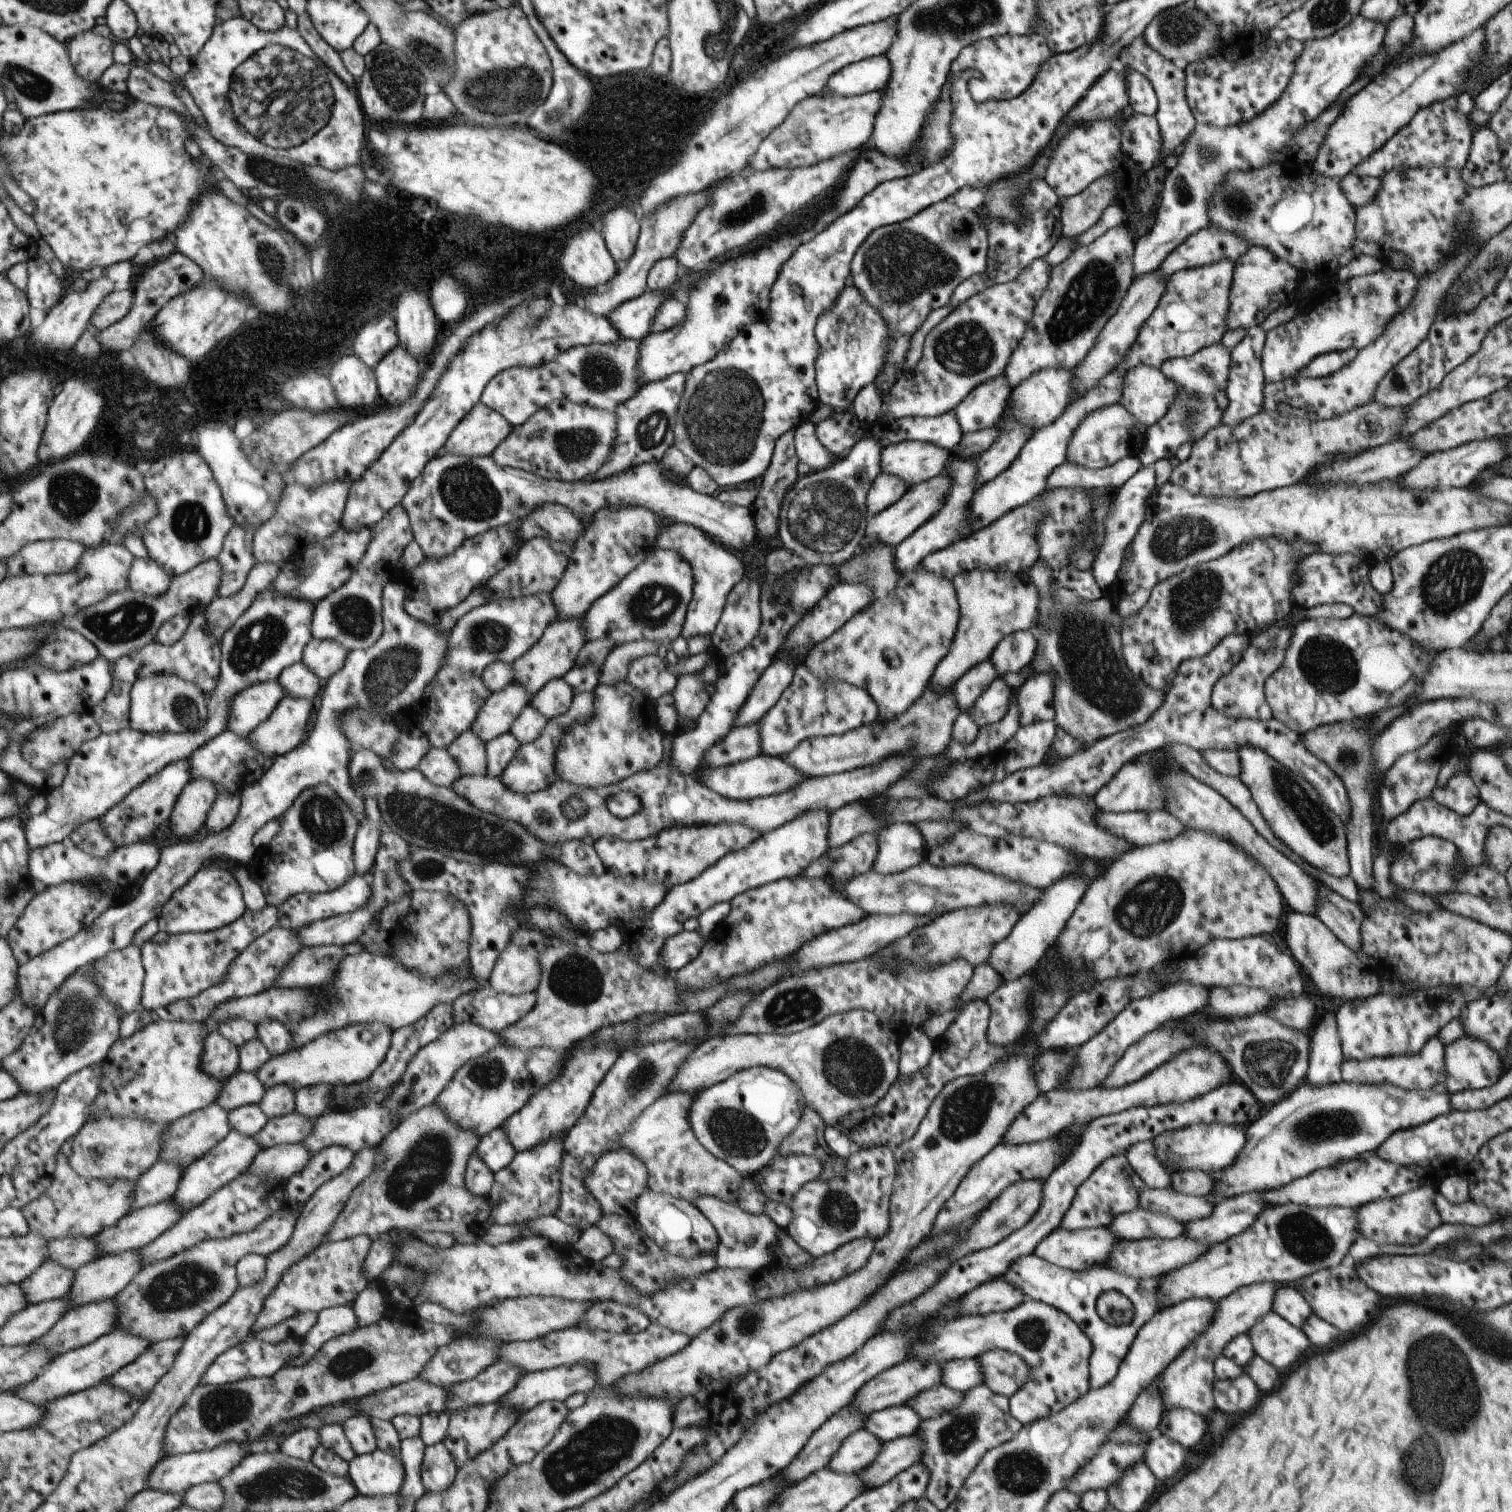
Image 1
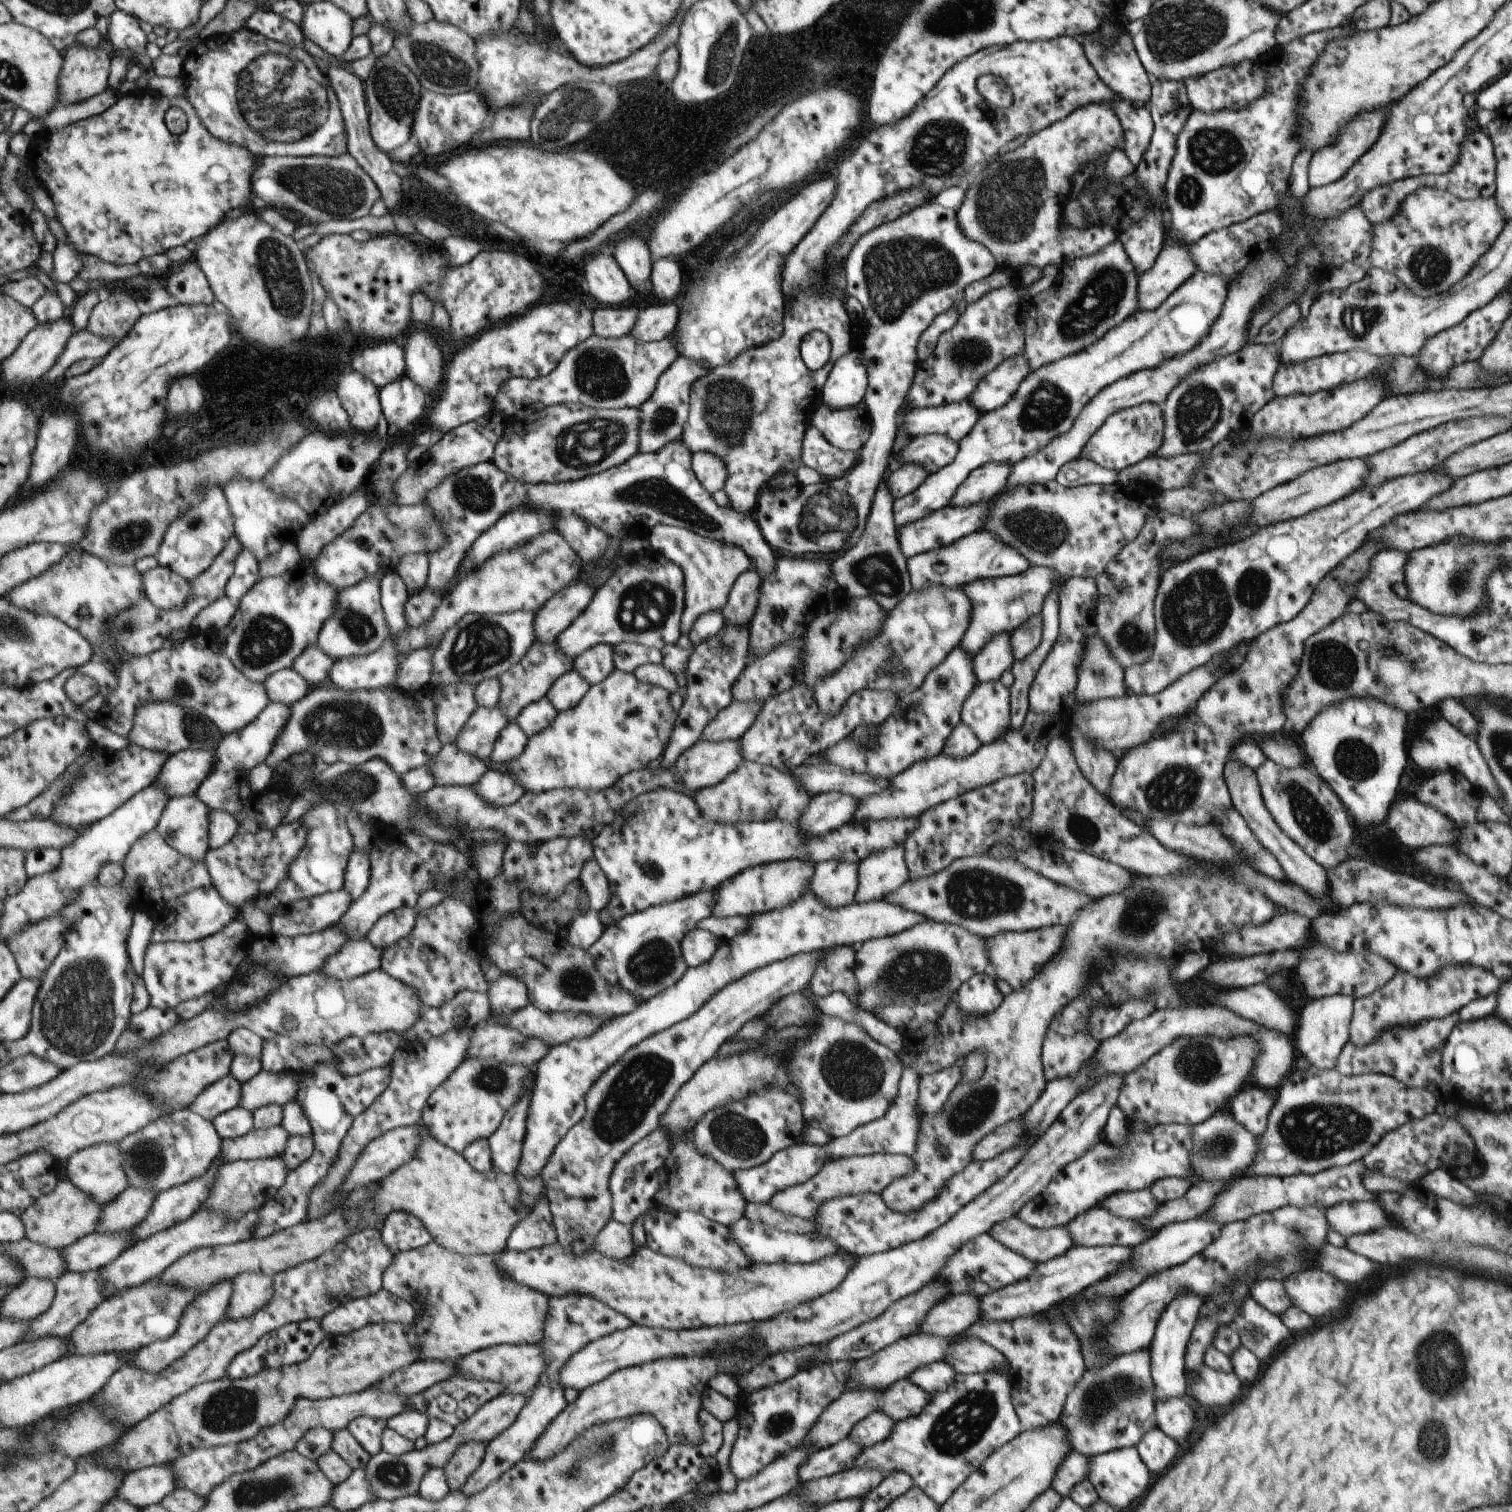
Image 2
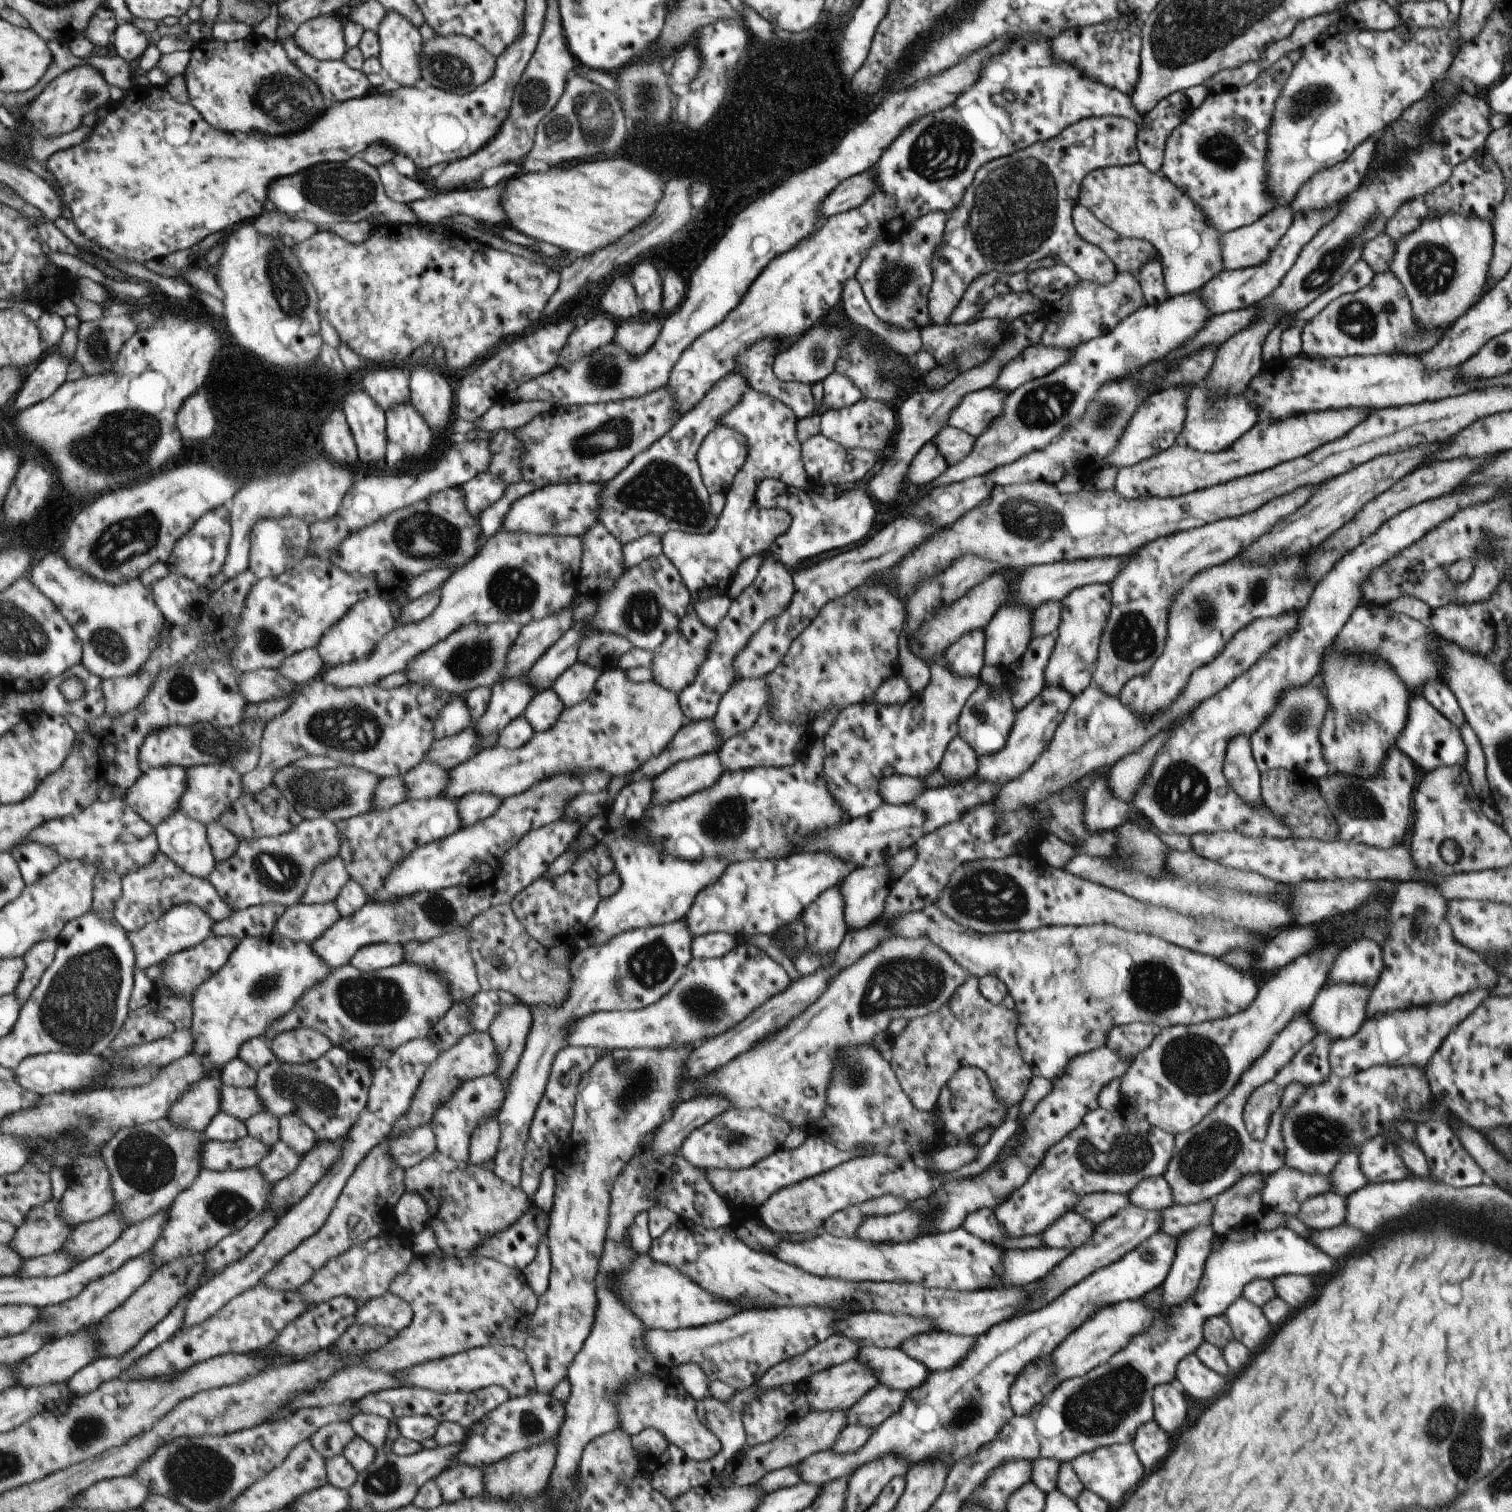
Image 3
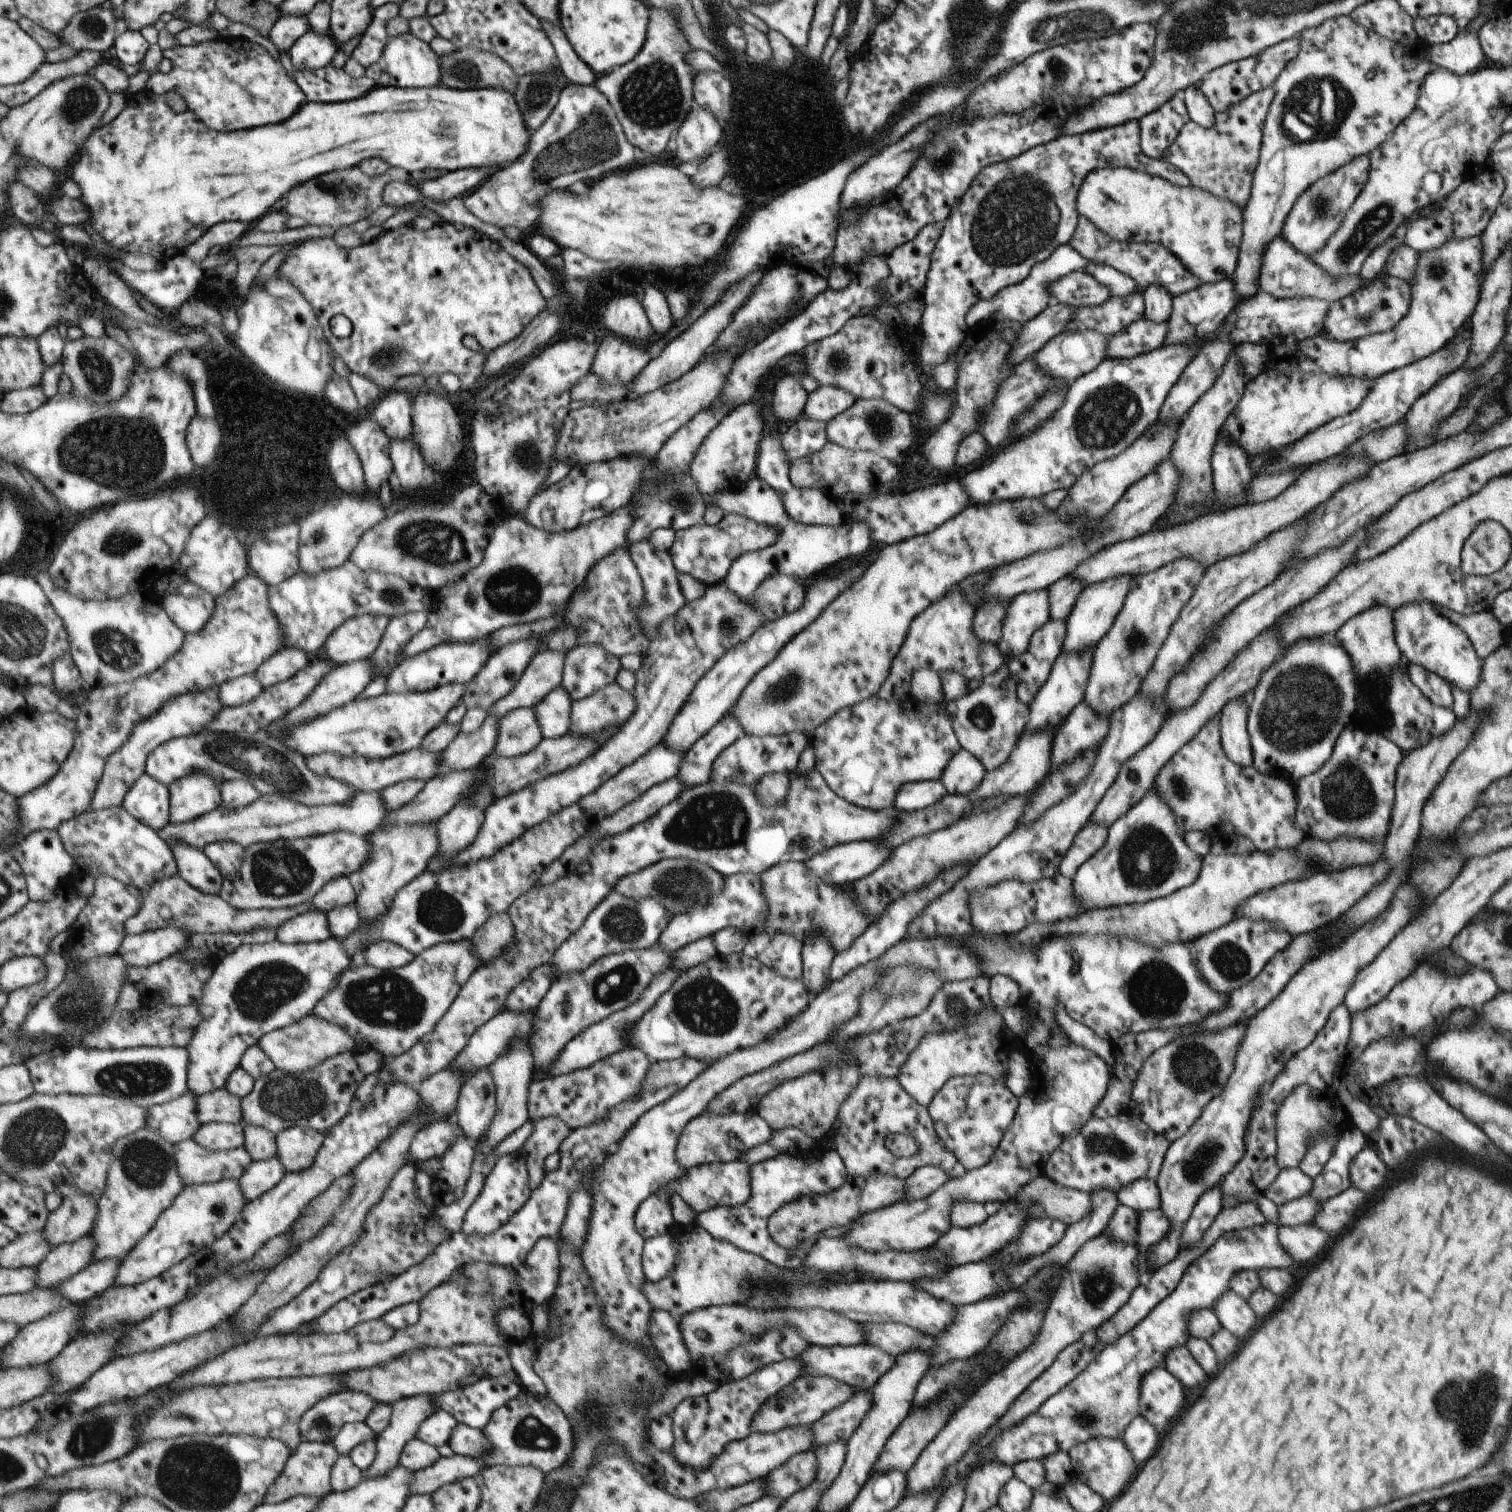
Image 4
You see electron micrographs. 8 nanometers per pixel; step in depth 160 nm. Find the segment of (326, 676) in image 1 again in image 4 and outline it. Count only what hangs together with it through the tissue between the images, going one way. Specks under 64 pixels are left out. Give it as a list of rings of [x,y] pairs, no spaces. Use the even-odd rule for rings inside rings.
[[[297,648],[281,649],[272,659],[261,664],[258,675],[265,689],[287,681],[312,663],[313,656]]]

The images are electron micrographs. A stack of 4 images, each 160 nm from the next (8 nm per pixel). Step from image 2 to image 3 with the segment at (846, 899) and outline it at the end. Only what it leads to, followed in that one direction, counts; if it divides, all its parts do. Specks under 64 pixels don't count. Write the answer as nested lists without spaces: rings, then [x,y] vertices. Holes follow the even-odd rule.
[[[831,886],[823,890],[800,915],[805,924],[807,952],[827,954],[839,947],[845,932],[845,912],[843,912],[841,888]]]

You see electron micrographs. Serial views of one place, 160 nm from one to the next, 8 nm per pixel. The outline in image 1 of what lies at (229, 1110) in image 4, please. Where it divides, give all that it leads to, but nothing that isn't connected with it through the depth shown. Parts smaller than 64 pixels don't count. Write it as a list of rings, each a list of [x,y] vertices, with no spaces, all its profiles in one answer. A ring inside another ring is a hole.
[[[379,1021],[350,1024],[321,1035],[319,1039],[300,1050],[295,1049],[284,1055],[269,1059],[259,1070],[259,1080],[267,1090],[277,1085],[287,1085],[299,1089],[327,1083],[328,1085],[352,1085],[370,1079],[382,1065],[389,1052],[394,1030]]]

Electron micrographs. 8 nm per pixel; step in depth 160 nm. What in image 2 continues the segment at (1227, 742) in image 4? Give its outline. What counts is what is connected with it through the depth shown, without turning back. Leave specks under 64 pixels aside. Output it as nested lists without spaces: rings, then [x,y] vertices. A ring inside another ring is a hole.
[[[1226,759],[1224,764],[1224,781],[1232,802],[1233,808],[1241,815],[1245,824],[1249,827],[1255,840],[1261,844],[1264,849],[1269,850],[1269,854],[1273,852],[1273,858],[1279,860],[1281,870],[1289,876],[1289,880],[1293,880],[1299,888],[1307,890],[1313,896],[1325,896],[1325,870],[1321,866],[1317,866],[1311,858],[1307,858],[1290,838],[1275,824],[1273,817],[1265,808],[1263,799],[1261,798],[1259,783],[1256,779],[1254,769],[1245,766],[1237,759]]]

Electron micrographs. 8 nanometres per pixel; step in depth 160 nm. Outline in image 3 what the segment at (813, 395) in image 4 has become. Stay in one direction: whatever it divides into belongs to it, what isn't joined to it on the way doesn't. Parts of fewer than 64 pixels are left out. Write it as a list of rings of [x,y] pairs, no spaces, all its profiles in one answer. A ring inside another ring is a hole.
[[[832,372],[822,381],[821,405],[838,410],[858,402],[863,396],[848,377]]]

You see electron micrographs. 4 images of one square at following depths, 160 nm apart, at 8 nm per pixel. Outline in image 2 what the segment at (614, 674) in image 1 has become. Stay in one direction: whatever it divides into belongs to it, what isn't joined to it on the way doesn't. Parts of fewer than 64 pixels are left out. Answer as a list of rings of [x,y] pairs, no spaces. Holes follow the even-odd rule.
[[[621,641],[612,645],[612,661],[614,668],[626,673],[632,673],[637,667],[661,662],[660,650],[637,643]]]

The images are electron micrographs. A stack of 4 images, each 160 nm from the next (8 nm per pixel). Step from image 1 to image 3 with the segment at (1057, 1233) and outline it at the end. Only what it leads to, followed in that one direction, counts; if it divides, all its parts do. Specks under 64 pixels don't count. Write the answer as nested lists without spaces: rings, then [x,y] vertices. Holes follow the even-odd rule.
[[[981,1208],[979,1212],[971,1212],[965,1216],[961,1228],[965,1228],[969,1234],[979,1236],[981,1240],[997,1246],[1001,1250],[1037,1250],[1045,1248],[1039,1234],[1028,1236],[1009,1236],[1005,1228],[1001,1228],[1001,1222],[995,1220],[993,1212],[989,1208]]]

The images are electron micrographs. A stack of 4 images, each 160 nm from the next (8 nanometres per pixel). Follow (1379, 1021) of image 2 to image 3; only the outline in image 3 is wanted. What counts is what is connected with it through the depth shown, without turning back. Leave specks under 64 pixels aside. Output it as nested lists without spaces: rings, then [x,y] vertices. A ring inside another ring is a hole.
[[[1423,880],[1399,884],[1389,906],[1389,936],[1381,942],[1383,972],[1379,974],[1377,984],[1365,1002],[1364,1020],[1385,1012],[1403,1010],[1411,1004],[1441,1004],[1455,994],[1497,984],[1499,978],[1493,974],[1495,970],[1491,970],[1491,966],[1487,966],[1483,960],[1479,962],[1477,954],[1453,940],[1449,924],[1445,924],[1443,918],[1445,904],[1447,900]]]

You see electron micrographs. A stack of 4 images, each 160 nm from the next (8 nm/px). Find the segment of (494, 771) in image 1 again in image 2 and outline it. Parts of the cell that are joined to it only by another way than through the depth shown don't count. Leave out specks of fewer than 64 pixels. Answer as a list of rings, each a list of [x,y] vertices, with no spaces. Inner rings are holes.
[[[509,721],[497,735],[489,760],[494,763],[515,758],[521,754],[528,737],[515,721]]]

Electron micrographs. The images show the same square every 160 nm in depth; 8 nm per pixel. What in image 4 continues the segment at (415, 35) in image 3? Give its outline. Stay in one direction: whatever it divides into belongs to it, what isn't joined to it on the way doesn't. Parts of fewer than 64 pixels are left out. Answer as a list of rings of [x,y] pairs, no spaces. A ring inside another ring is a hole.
[[[407,34],[391,37],[385,46],[383,63],[385,71],[389,75],[390,87],[431,87],[442,85],[441,58],[433,51],[429,42],[423,42],[421,38]]]

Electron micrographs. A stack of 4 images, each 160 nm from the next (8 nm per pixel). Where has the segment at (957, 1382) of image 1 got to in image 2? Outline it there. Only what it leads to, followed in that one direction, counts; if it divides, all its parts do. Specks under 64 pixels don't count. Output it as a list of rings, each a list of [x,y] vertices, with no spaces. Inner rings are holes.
[[[943,1362],[925,1364],[925,1368],[915,1368],[907,1376],[907,1380],[918,1389],[931,1395],[931,1392],[945,1390],[947,1384],[953,1380],[953,1370]]]

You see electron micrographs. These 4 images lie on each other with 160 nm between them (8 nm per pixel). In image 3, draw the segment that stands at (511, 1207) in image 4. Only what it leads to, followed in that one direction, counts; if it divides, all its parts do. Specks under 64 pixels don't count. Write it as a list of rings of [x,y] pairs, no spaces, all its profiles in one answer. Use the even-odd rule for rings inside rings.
[[[683,918],[619,932],[605,944],[583,944],[569,960],[569,998],[561,1004],[528,1006],[532,1012],[532,1026],[516,1071],[507,1080],[503,1104],[496,1121],[499,1122],[499,1150],[493,1158],[492,1172],[501,1180],[519,1187],[520,1163],[525,1155],[525,1142],[537,1102],[542,1098],[549,1066],[553,1056],[566,1048],[567,1030],[591,1012],[635,1011],[661,999],[683,976],[692,956],[689,952],[691,934]]]

